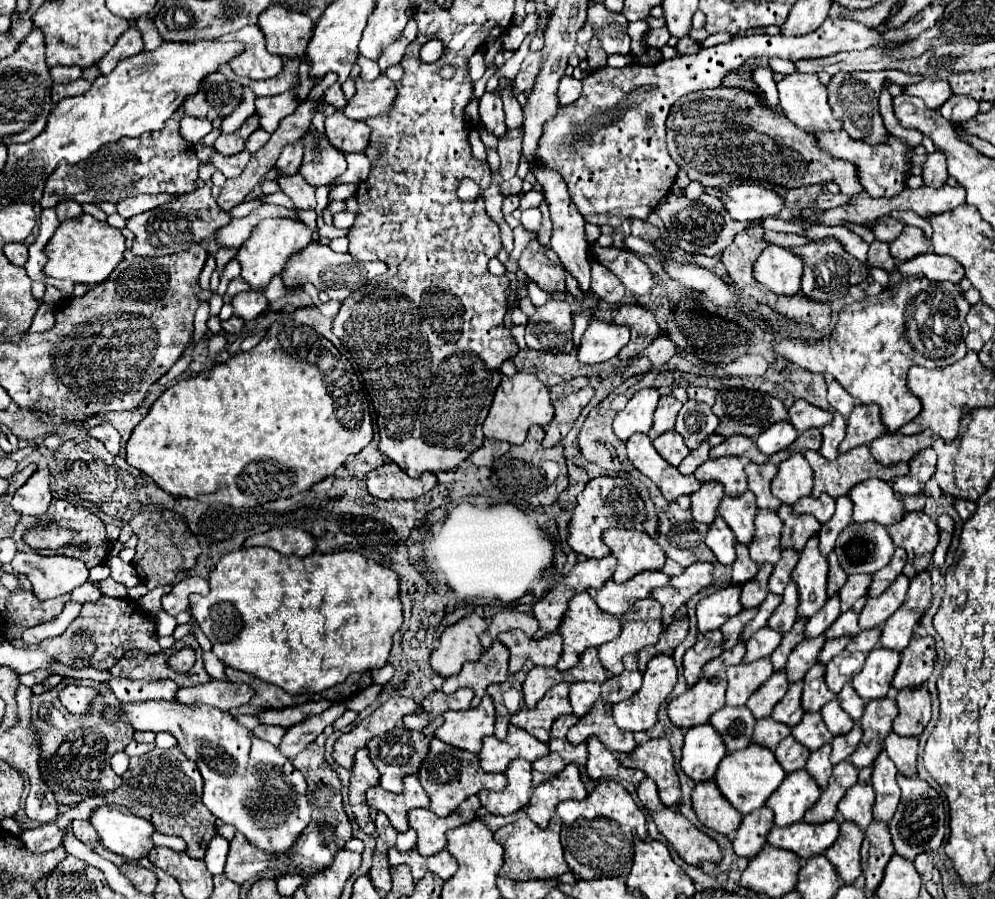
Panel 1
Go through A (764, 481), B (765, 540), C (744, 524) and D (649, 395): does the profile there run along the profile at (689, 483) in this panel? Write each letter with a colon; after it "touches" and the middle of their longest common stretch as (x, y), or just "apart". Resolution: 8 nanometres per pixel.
A: apart
B: apart
C: apart
D: touches (635, 434)

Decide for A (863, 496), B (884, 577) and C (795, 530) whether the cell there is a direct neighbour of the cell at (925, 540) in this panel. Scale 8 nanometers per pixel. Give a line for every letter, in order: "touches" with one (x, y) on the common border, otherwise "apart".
A: touches (897, 521)
B: touches (905, 556)
C: apart

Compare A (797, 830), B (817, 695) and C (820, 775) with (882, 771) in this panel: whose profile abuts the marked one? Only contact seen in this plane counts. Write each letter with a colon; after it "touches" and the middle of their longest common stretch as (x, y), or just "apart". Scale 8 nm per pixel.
A: apart
B: apart
C: apart

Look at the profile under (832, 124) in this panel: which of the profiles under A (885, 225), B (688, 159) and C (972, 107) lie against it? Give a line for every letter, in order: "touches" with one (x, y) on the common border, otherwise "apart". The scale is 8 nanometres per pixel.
A: apart
B: touches (793, 123)
C: apart

